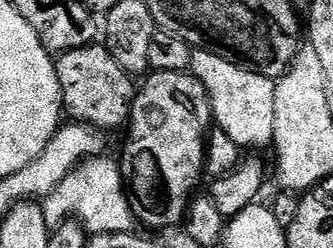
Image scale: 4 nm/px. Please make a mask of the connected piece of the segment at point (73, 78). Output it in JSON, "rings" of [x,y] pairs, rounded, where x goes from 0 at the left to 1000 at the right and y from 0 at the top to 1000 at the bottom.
{"rings":[[[312,181],[189,206],[171,226],[168,335],[204,448],[270,448],[270,464],[354,464],[354,448],[390,448],[408,379],[405,339],[390,331],[393,306],[348,254]]]}

